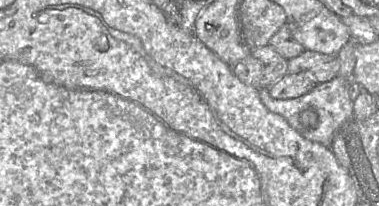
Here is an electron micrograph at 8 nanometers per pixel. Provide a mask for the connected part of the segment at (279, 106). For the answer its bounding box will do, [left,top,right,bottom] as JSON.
[259,76,354,148]

